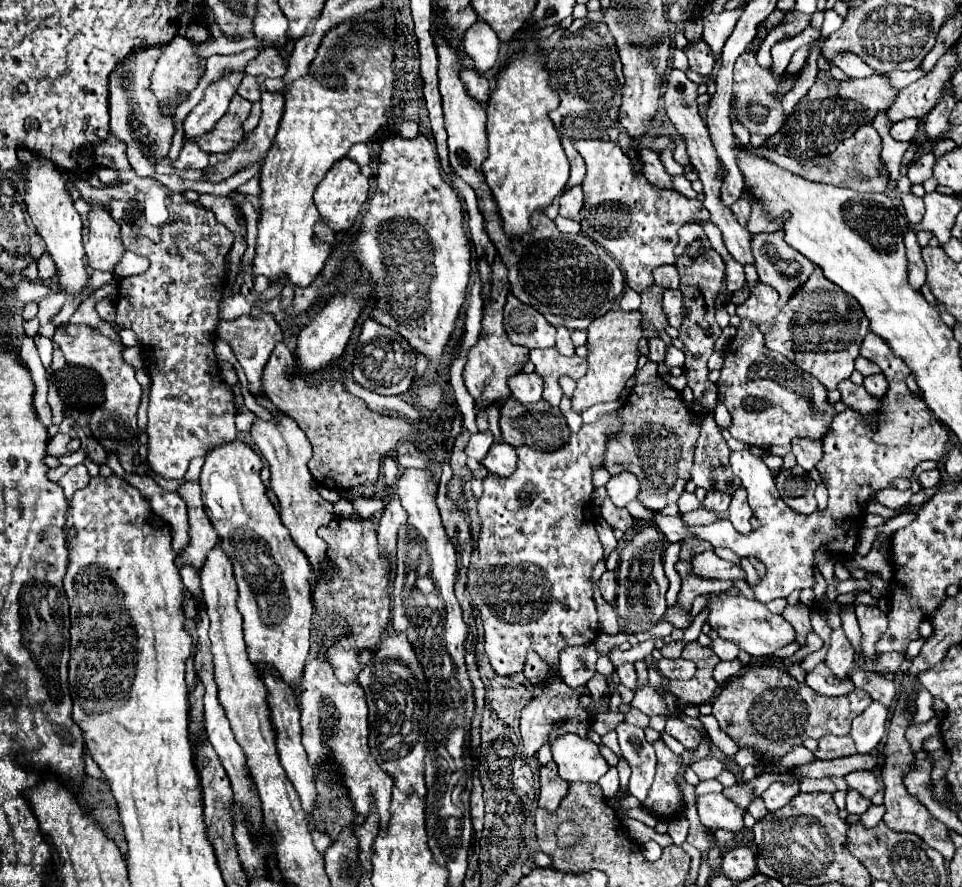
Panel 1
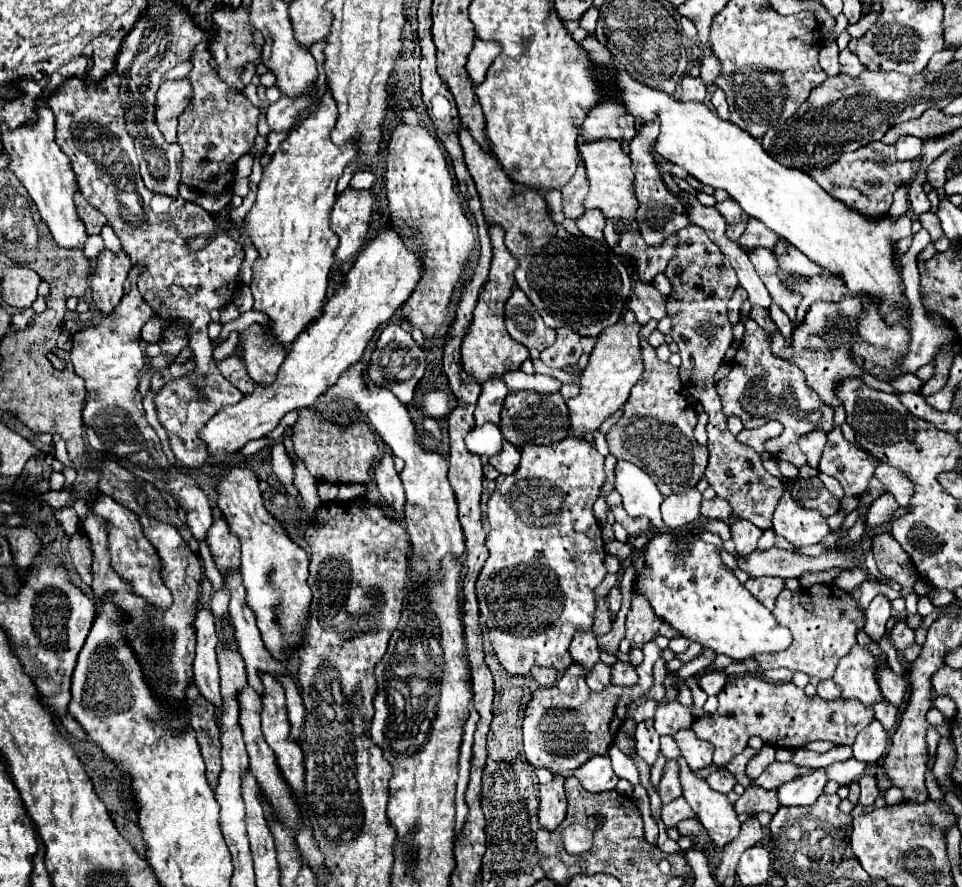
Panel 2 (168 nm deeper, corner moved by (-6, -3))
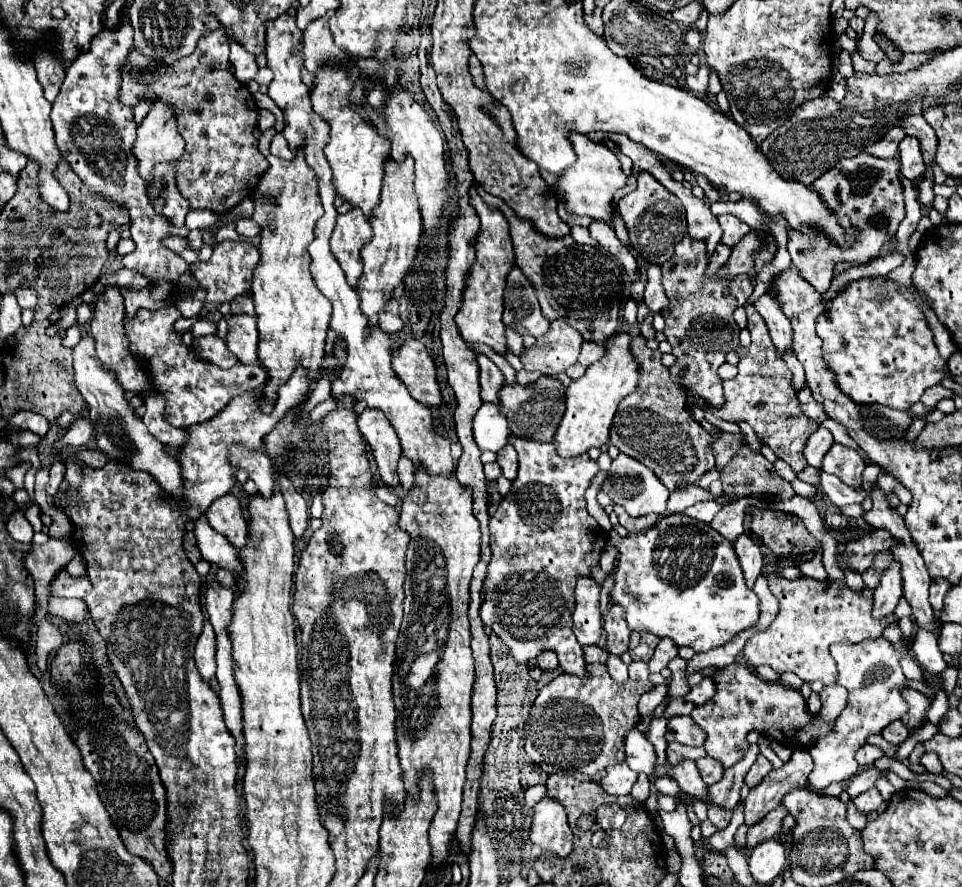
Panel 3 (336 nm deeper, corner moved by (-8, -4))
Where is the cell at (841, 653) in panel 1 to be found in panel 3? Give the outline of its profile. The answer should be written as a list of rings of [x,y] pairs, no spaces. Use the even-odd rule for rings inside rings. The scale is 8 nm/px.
[[[902,617],[900,629],[902,629],[902,641],[906,645],[902,653],[898,653],[894,645],[884,637],[868,639],[856,645],[850,641],[832,645],[830,655],[838,663],[838,685],[848,689],[848,705],[842,711],[842,715],[836,719],[832,731],[810,747],[810,755],[816,759],[808,783],[814,787],[814,791],[820,793],[834,781],[846,781],[854,777],[858,773],[858,763],[854,759],[854,753],[862,745],[866,745],[866,739],[870,735],[880,733],[892,721],[902,719],[902,715],[908,711],[908,703],[902,697],[902,691],[908,687],[908,679],[902,673],[900,659],[908,655],[908,647],[916,635],[916,625],[910,617]]]

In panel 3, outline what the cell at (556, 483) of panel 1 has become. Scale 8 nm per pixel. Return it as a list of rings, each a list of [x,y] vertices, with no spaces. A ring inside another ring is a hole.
[[[510,435],[510,443],[514,445],[514,449],[518,451],[518,461],[520,461],[520,469],[518,469],[518,477],[512,481],[512,489],[510,493],[504,497],[504,501],[498,505],[496,513],[490,517],[490,547],[492,547],[492,561],[488,565],[488,577],[484,579],[484,603],[480,607],[480,617],[484,621],[484,625],[490,625],[492,631],[510,647],[514,659],[518,663],[528,663],[532,661],[538,653],[542,653],[544,649],[552,649],[558,653],[560,665],[566,673],[576,675],[580,679],[588,677],[586,671],[586,663],[584,663],[584,655],[582,655],[582,647],[576,641],[576,635],[572,633],[572,609],[574,609],[574,585],[578,581],[578,577],[582,575],[590,575],[590,567],[596,565],[600,561],[600,555],[606,547],[606,533],[600,531],[596,519],[586,511],[586,499],[584,499],[584,491],[590,487],[592,477],[598,473],[598,463],[592,461],[588,455],[578,455],[578,457],[570,457],[570,459],[562,459],[556,453],[556,445],[554,443],[538,443],[538,441],[528,441],[528,439],[520,439]]]

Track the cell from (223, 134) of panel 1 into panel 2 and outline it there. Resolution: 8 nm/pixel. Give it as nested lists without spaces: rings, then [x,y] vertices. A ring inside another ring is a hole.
[[[206,40],[192,52],[194,68],[188,74],[194,90],[192,104],[184,110],[178,124],[178,144],[184,150],[182,156],[182,182],[204,192],[216,194],[226,190],[234,182],[234,164],[240,156],[248,154],[256,138],[256,122],[260,110],[242,94],[230,92],[217,72],[208,64],[212,58]]]

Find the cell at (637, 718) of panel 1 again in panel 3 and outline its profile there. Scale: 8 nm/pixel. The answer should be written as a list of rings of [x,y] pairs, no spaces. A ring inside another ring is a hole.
[[[660,683],[660,685],[652,687],[652,689],[640,699],[640,715],[642,715],[642,717],[648,717],[648,715],[656,709],[656,705],[658,705],[666,695],[668,695],[668,685],[666,685],[666,683]]]

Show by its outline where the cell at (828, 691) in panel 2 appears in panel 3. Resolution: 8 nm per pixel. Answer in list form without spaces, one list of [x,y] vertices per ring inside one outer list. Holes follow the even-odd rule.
[[[830,685],[824,687],[820,691],[820,699],[822,699],[822,709],[818,713],[818,717],[824,723],[834,723],[838,719],[838,715],[842,713],[844,705],[846,705],[846,689],[840,685]]]

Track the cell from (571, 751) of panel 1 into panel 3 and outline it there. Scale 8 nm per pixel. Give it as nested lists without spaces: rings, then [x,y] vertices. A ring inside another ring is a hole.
[[[624,761],[624,763],[618,763],[612,769],[608,769],[606,777],[602,777],[602,781],[600,781],[600,787],[608,795],[614,795],[614,797],[630,795],[630,789],[636,783],[636,779],[638,779],[638,773],[632,771],[628,767],[628,763]]]

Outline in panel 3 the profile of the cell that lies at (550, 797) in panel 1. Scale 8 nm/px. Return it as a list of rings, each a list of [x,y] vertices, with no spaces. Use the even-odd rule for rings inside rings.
[[[544,797],[534,807],[534,817],[530,825],[530,841],[542,849],[542,853],[550,853],[556,857],[568,857],[574,845],[574,835],[566,821],[564,807]]]

